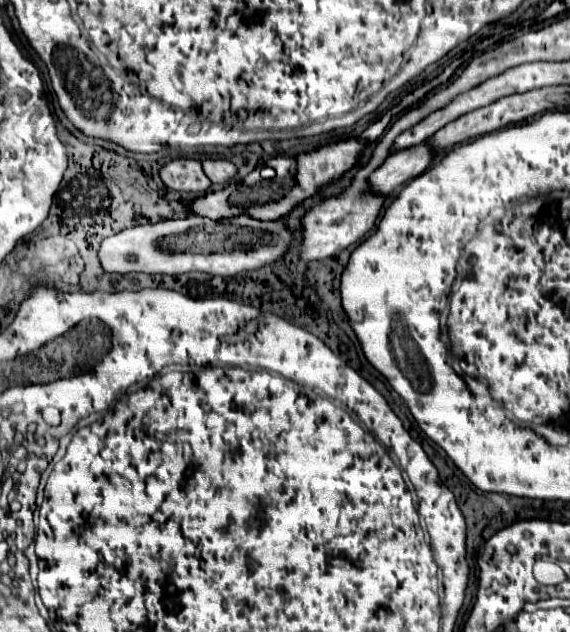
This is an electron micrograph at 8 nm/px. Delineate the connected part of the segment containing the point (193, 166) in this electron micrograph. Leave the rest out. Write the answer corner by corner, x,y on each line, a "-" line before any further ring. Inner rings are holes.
181,157
165,163
159,169
159,177
169,189
175,191
191,191
203,195
211,187
211,181
201,169
201,163
191,157

